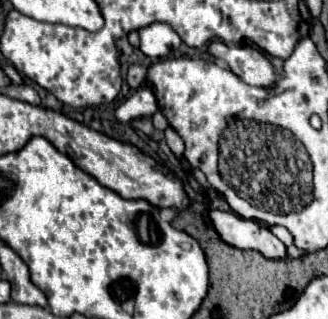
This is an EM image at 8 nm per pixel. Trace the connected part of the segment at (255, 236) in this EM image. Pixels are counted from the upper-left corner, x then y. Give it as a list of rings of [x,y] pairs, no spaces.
[[[209,210],[209,218],[221,240],[225,240],[235,248],[257,250],[265,258],[287,256],[285,244],[279,238],[275,238],[261,222],[245,220],[233,212],[223,212],[223,210]]]

